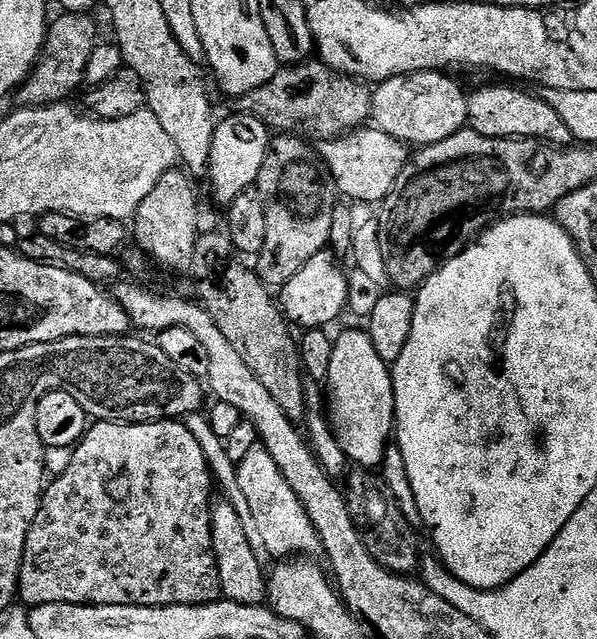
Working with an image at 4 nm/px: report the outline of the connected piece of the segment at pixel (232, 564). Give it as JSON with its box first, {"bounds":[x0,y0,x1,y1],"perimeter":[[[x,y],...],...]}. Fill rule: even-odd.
{"bounds":[211,499,268,604],"perimeter":[[[216,499],[211,505],[211,541],[215,569],[219,575],[219,590],[226,599],[233,602],[263,604],[267,600],[268,573],[264,561],[259,560],[257,554],[253,554],[253,546],[249,546],[249,524],[244,513],[240,512],[227,500]]]}

